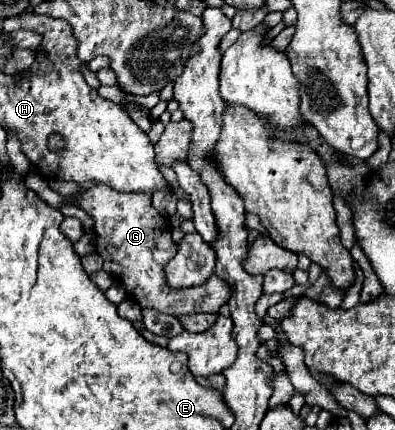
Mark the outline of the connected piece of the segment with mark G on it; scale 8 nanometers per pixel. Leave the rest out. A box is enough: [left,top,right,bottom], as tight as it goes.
[76,184,230,316]

